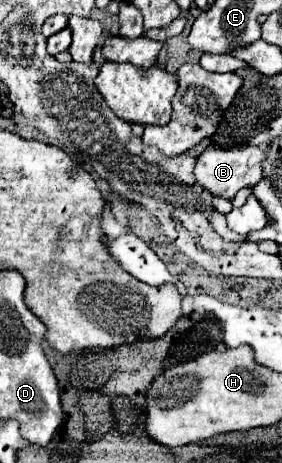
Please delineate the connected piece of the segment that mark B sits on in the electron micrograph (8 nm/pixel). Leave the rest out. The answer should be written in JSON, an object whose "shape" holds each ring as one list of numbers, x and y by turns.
{"shape":[[240,147,240,149,204,149,198,157,196,157,196,165,194,165,194,177,196,183,200,183,202,187,206,187,208,191,216,193,216,195,224,195,228,199,232,199,238,189,242,187,252,187,262,179,262,163,264,163,266,151,260,147]]}

